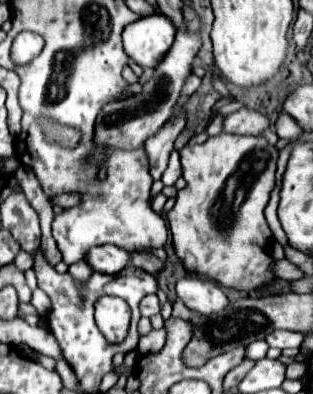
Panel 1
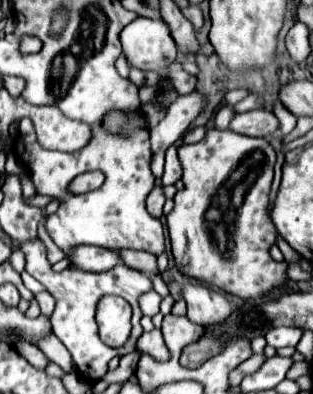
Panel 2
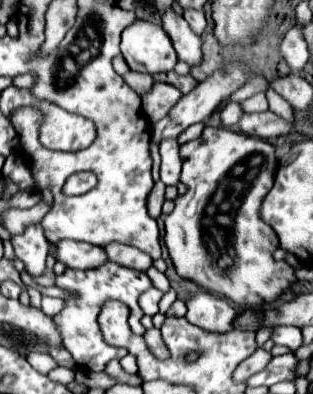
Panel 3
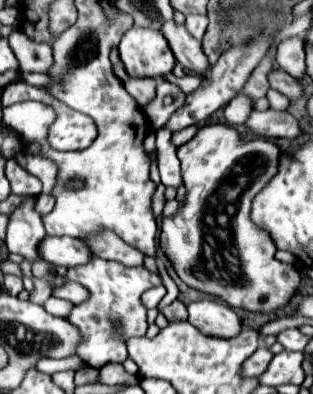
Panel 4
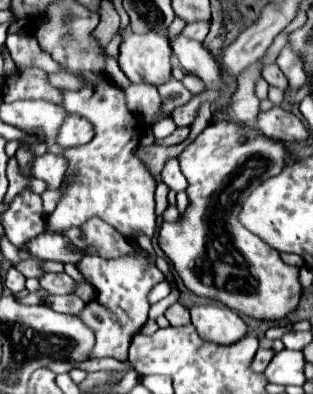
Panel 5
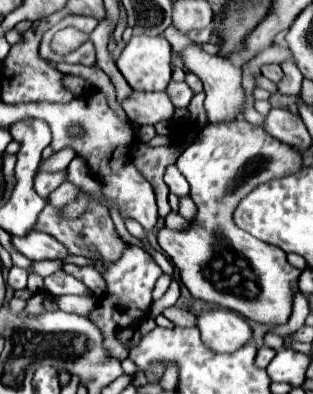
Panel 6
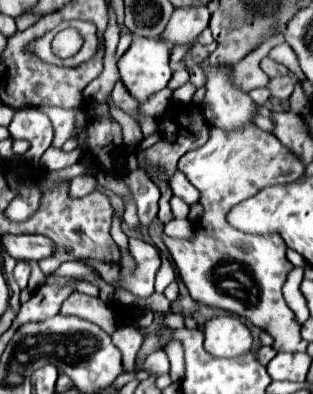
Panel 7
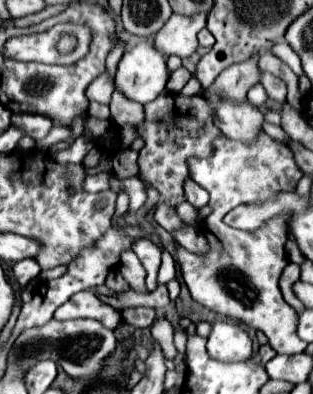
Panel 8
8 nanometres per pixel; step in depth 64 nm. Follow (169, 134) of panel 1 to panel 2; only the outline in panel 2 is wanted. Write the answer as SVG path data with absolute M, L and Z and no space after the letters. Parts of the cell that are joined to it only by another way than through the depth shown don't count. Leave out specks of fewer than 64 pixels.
M192 92L188 96L178 96L164 116L164 120L152 128L150 132L150 144L152 144L152 174L156 178L164 172L164 156L166 150L186 132L190 122L200 114L204 108L204 96L198 92Z

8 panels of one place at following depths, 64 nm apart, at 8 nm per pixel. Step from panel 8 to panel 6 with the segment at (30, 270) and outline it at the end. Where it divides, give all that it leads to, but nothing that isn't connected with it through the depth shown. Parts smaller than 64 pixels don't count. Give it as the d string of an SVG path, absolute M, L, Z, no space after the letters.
M12 266L10 272L8 272L8 286L12 290L24 290L26 288L26 278L28 278L28 270Z

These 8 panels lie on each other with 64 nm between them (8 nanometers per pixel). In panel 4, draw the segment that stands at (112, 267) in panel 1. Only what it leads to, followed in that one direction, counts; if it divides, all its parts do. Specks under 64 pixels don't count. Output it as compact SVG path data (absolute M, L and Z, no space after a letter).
M46 236L44 242L40 244L40 254L44 260L56 264L56 266L66 266L66 268L76 268L82 264L88 264L88 260L94 258L92 250L86 246L86 242L62 236L62 238L50 238Z

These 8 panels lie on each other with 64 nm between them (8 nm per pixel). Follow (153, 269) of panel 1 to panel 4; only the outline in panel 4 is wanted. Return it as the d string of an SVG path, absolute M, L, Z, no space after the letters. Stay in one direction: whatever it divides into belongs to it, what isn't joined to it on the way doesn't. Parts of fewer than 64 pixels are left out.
M104 232L102 236L94 236L86 240L86 244L92 248L92 252L98 258L104 260L116 260L126 266L142 266L144 264L144 254L132 246L128 246L124 240L120 240L112 232Z

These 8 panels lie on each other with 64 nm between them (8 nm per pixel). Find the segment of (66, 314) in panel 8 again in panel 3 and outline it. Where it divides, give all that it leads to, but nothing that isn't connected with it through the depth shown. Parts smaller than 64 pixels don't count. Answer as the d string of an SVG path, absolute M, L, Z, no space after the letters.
M42 296L42 312L46 316L54 316L62 310L62 300L60 298L50 298L50 296Z

